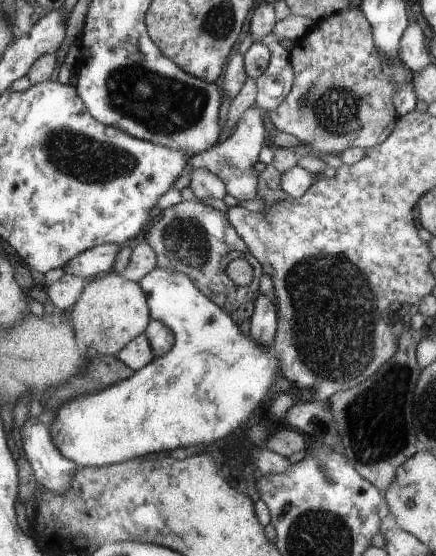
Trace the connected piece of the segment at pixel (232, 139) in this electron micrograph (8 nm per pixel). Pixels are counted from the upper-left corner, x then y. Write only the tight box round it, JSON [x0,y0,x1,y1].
[189,104,265,201]

